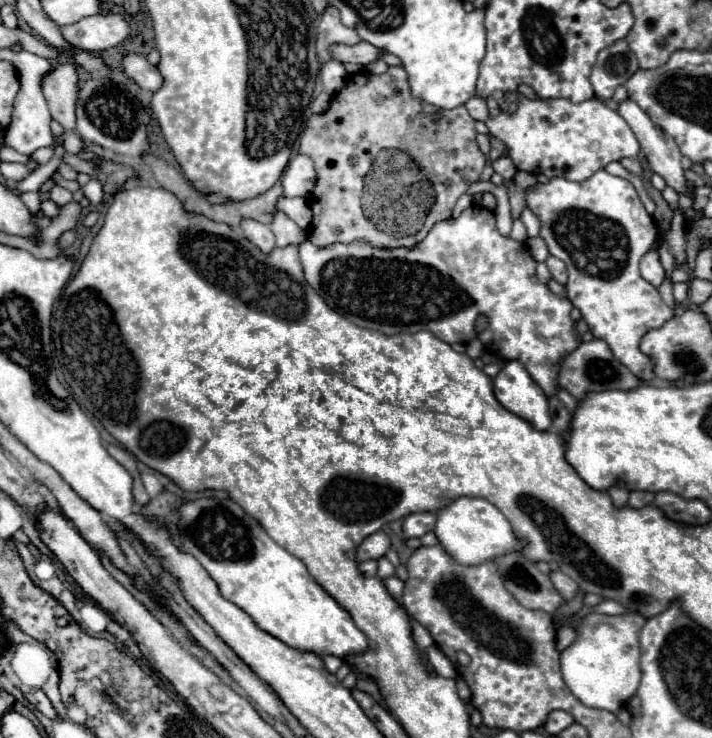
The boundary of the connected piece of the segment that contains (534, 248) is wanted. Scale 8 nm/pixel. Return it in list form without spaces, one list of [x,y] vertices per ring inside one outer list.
[[[537,236],[537,238],[529,238],[525,244],[527,244],[531,256],[533,256],[537,262],[545,262],[545,260],[547,260],[549,250],[547,250],[547,244],[545,244],[543,238],[539,238],[539,236]]]

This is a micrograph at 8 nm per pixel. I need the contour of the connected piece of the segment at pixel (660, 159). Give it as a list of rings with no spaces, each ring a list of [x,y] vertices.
[[[631,98],[619,102],[617,112],[631,126],[651,170],[659,174],[667,182],[667,186],[671,186],[677,194],[693,196],[693,190],[687,186],[687,180],[683,176],[681,152],[677,150],[673,138],[667,138],[663,130],[655,126],[649,120],[649,116]]]

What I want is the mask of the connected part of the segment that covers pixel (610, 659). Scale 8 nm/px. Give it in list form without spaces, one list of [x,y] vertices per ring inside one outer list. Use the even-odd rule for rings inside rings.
[[[587,614],[577,628],[577,640],[561,652],[561,672],[567,688],[591,708],[617,714],[637,692],[639,668],[639,630],[645,624],[641,614],[605,616]]]

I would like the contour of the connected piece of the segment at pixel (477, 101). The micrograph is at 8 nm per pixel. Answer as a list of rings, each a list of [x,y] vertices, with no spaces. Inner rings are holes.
[[[473,96],[471,100],[465,102],[465,108],[469,110],[469,114],[471,114],[475,120],[487,120],[487,104],[485,104],[483,98]]]

